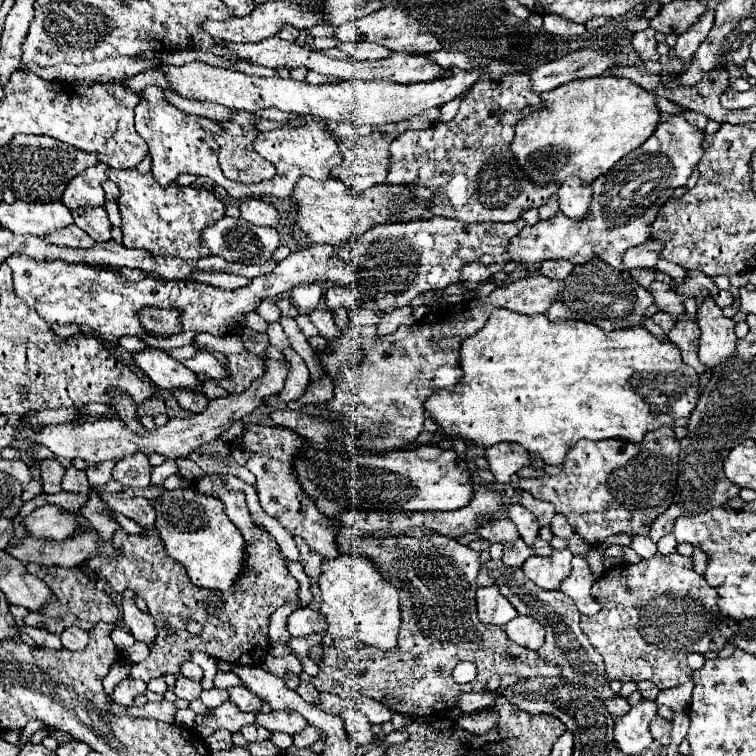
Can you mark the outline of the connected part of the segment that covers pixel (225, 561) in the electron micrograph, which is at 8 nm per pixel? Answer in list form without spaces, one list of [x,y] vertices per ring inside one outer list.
[[[175,489],[163,491],[153,507],[157,513],[155,529],[167,553],[187,569],[193,585],[231,591],[235,581],[247,571],[249,555],[245,537],[225,515],[221,499],[201,495],[195,489]]]

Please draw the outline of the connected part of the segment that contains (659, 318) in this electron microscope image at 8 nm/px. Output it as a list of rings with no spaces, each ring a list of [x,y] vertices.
[[[657,311],[653,317],[651,317],[665,333],[669,333],[673,327],[675,327],[675,321],[669,317],[669,313],[665,313],[665,311]]]

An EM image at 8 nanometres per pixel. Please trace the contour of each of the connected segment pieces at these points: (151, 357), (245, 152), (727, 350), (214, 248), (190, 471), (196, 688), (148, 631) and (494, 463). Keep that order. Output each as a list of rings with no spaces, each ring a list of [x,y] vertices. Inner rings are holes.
[[[145,349],[133,355],[133,359],[143,369],[143,373],[161,389],[189,389],[193,393],[203,393],[203,383],[199,377],[159,349]]]
[[[231,111],[231,119],[227,121],[217,121],[217,125],[221,125],[221,131],[215,133],[215,141],[219,145],[219,163],[223,169],[223,175],[233,179],[233,181],[241,181],[241,183],[257,183],[263,179],[269,179],[275,175],[275,165],[267,159],[263,159],[255,149],[253,149],[253,139],[257,137],[257,121],[261,117],[257,117],[255,113],[239,113],[239,111]]]
[[[707,297],[699,307],[699,329],[699,361],[705,367],[715,369],[721,361],[733,357],[737,347],[735,321],[725,317],[711,297]]]
[[[223,217],[219,221],[215,221],[213,225],[205,227],[201,233],[201,247],[207,247],[211,251],[211,255],[219,255],[227,261],[235,261],[235,263],[265,263],[271,259],[271,253],[277,249],[279,243],[279,235],[275,227],[257,227],[251,225],[249,221],[241,219],[241,217]]]
[[[179,458],[176,460],[178,472],[188,481],[197,481],[201,477],[205,477],[205,473],[201,471],[201,467],[191,461],[191,459]]]
[[[181,677],[175,683],[175,695],[179,699],[185,699],[185,701],[195,701],[201,695],[201,683],[197,683],[193,679],[187,679],[187,677]]]
[[[123,599],[121,601],[121,617],[123,623],[129,627],[129,631],[133,633],[133,637],[137,641],[145,641],[147,645],[151,645],[153,637],[155,637],[155,625],[149,613],[141,613],[135,605],[133,599]]]
[[[497,443],[485,451],[485,457],[489,461],[489,469],[495,475],[495,481],[505,485],[511,481],[513,475],[519,473],[519,469],[531,465],[529,455],[521,445],[509,445],[509,443]]]

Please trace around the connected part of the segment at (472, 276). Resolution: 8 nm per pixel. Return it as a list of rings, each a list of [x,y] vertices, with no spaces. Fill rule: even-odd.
[[[469,263],[469,265],[463,265],[461,267],[461,281],[467,281],[467,283],[483,283],[489,277],[491,277],[491,273],[481,263]]]

